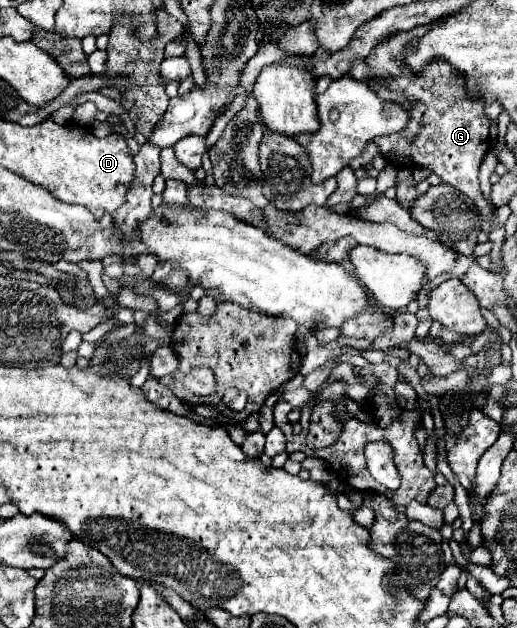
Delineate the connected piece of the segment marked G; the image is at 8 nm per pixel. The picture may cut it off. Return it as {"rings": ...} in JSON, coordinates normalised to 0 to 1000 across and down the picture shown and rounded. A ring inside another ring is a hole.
{"rings":[[[812,40],[801,43],[797,49],[758,56],[743,72],[720,78],[720,84],[708,94],[723,126],[731,126],[739,135],[747,135],[766,148],[781,148],[781,154],[809,161],[809,167],[793,177],[797,193],[781,209],[750,218],[731,218],[723,228],[735,234],[735,244],[766,266],[778,269],[789,266],[801,269],[805,263],[832,266],[859,291],[905,311],[917,320],[917,326],[925,326],[925,336],[940,349],[948,349],[952,330],[932,314],[925,298],[925,266],[936,247],[948,240],[944,228],[948,193],[940,189],[936,167],[928,167],[928,158],[905,154],[897,148],[897,129],[890,129],[890,119],[863,97],[839,97],[836,104],[828,104],[828,110],[820,110],[812,123],[789,116],[789,110],[781,110],[781,104],[770,100],[770,81],[781,81],[781,72],[797,59],[820,53],[820,46],[828,43]],[[801,145],[828,145],[828,148],[801,148]]]}

